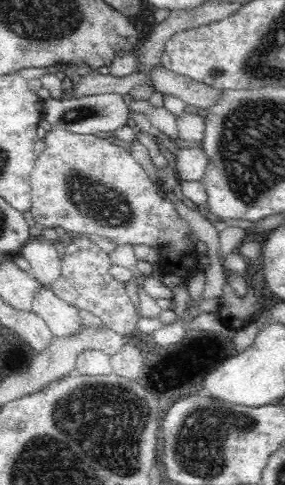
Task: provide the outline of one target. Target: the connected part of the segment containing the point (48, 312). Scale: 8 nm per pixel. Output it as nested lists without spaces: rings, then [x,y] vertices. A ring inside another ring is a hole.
[[[41,283],[32,293],[31,309],[43,316],[53,335],[74,333],[81,323],[78,309],[60,299],[48,285]]]

